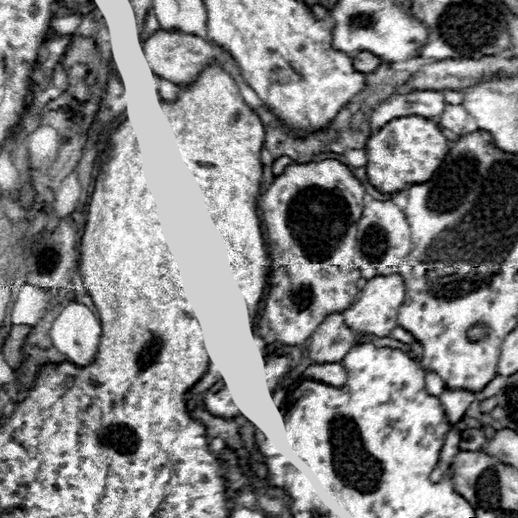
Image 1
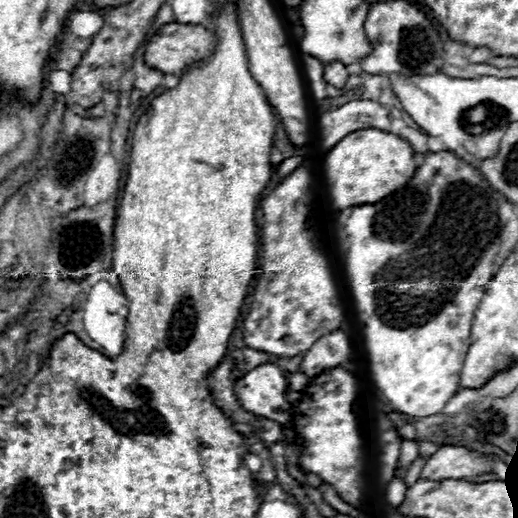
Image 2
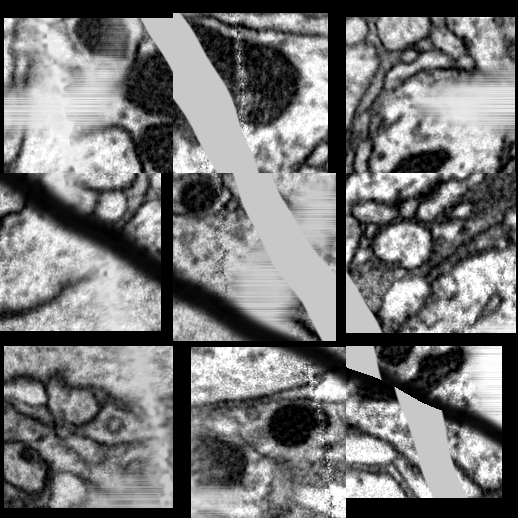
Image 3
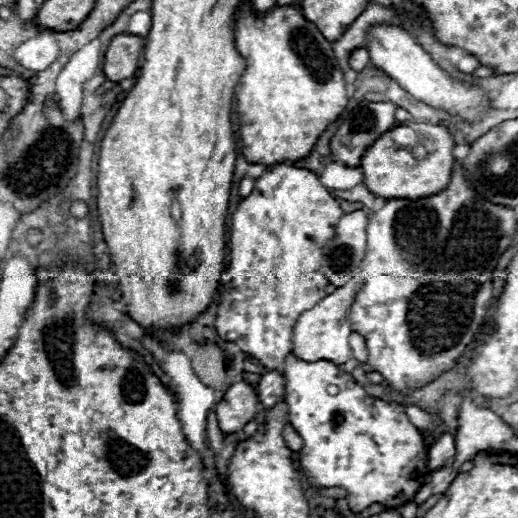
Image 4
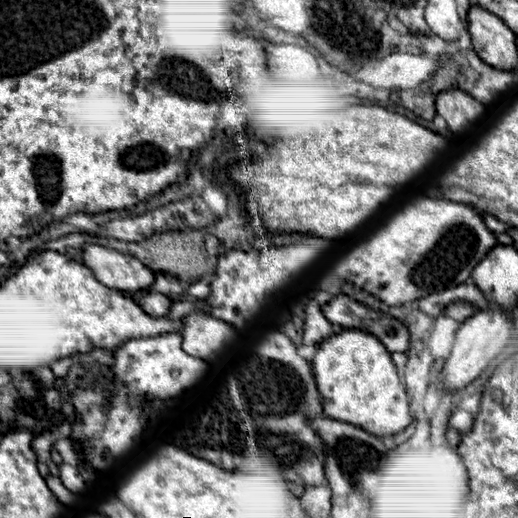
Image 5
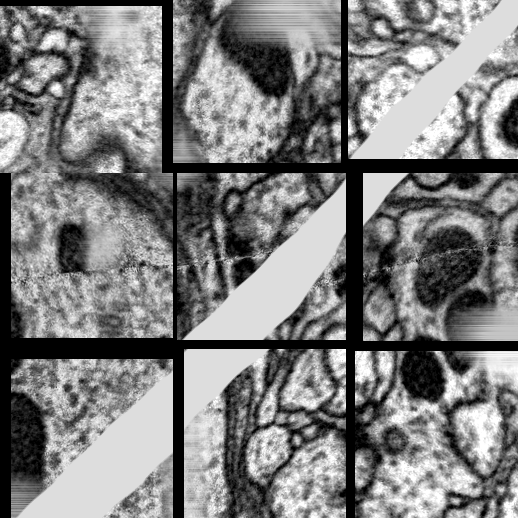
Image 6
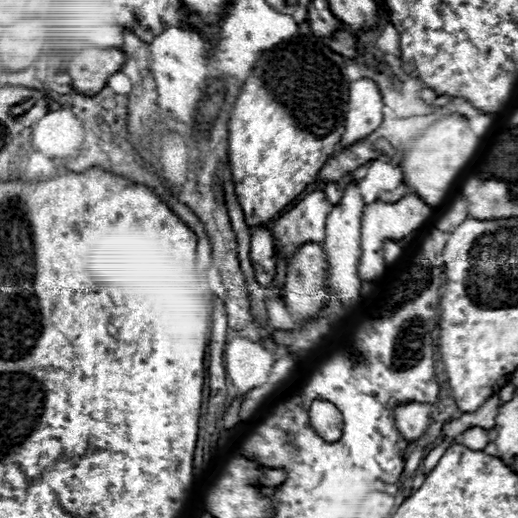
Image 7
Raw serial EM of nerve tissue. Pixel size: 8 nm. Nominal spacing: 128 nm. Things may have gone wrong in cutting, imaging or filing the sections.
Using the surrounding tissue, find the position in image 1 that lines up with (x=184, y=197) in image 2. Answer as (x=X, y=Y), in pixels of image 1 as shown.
(x=146, y=212)

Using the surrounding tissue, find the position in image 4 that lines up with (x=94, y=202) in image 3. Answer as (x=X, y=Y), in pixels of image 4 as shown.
(x=348, y=154)

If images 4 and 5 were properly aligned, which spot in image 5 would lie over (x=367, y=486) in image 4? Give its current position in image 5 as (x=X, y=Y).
(x=72, y=421)

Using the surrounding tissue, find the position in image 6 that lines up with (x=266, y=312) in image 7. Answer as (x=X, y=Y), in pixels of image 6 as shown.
(x=237, y=277)

